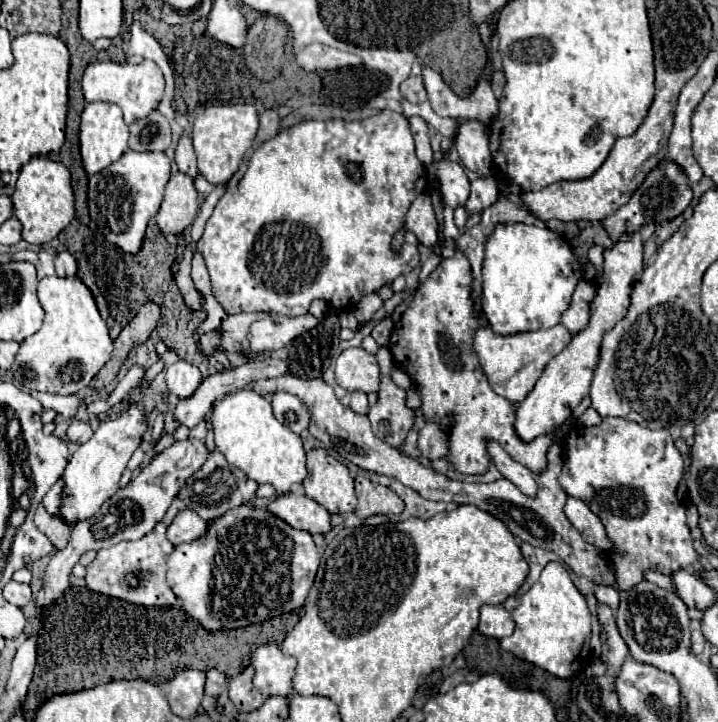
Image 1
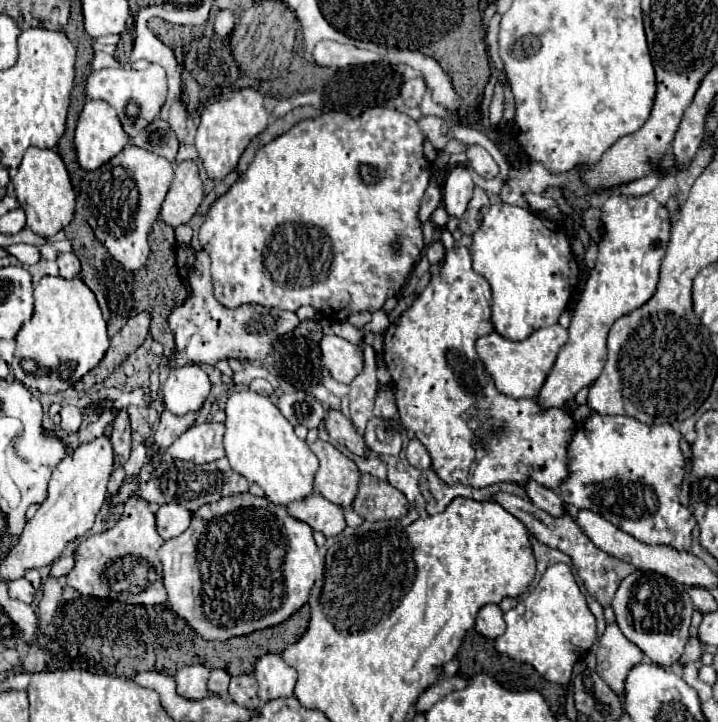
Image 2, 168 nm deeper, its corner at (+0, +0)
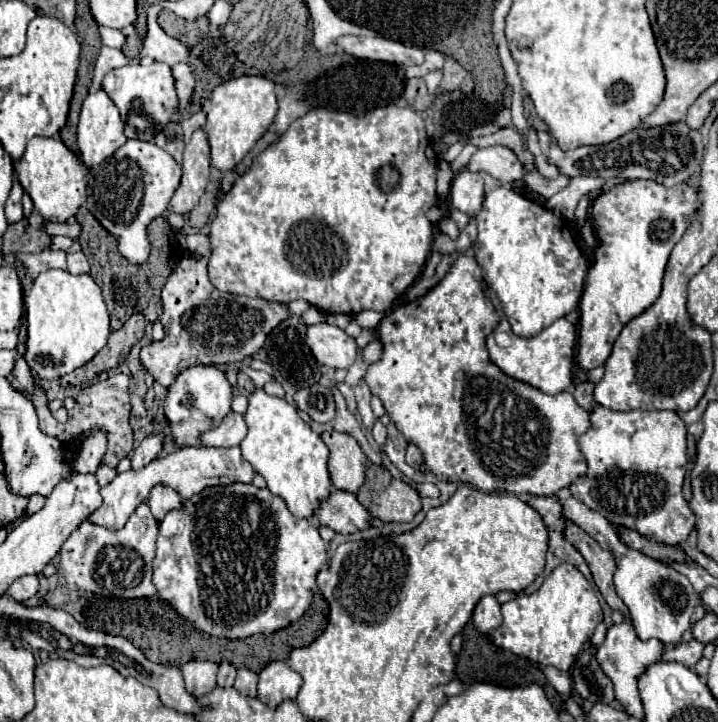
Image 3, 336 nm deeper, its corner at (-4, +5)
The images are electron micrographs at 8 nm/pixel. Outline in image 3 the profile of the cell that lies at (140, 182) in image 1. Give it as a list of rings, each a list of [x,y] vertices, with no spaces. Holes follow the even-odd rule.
[[[127,139],[127,143],[119,147],[109,159],[97,167],[91,167],[85,205],[97,217],[97,221],[117,237],[121,255],[129,263],[141,265],[147,261],[151,251],[145,229],[155,217],[161,217],[167,211],[179,181],[181,165],[169,153],[165,153],[155,143]]]

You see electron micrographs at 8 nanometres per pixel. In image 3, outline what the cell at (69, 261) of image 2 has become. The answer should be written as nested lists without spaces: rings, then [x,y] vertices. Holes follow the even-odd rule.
[[[79,251],[79,253],[69,253],[67,255],[67,271],[73,275],[81,275],[81,273],[89,273],[89,263],[87,257]]]

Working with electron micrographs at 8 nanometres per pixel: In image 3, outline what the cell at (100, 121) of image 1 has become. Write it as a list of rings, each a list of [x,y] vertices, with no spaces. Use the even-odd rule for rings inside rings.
[[[103,89],[89,93],[87,99],[83,101],[83,109],[81,109],[79,125],[77,125],[77,145],[79,145],[79,153],[81,153],[83,163],[87,167],[99,165],[107,157],[111,157],[125,141],[127,141],[127,137],[123,135],[123,121],[119,117],[117,107],[109,99],[109,95]]]

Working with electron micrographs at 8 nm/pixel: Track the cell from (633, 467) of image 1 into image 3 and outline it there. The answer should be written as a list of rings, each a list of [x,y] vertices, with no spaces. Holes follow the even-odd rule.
[[[597,405],[591,411],[591,427],[579,437],[579,449],[587,459],[587,473],[577,483],[573,483],[571,495],[585,503],[589,509],[607,517],[609,523],[617,527],[627,527],[641,533],[647,539],[681,545],[691,529],[695,527],[695,515],[689,503],[683,499],[683,479],[687,473],[687,443],[685,443],[685,423],[675,411],[611,411]]]

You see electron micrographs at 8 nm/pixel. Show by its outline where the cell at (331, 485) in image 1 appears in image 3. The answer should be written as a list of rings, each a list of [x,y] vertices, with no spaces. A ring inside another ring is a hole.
[[[327,429],[321,437],[331,451],[329,475],[331,475],[333,487],[349,493],[357,493],[357,489],[365,481],[363,463],[367,463],[367,457],[361,451],[357,439],[349,433],[339,433],[335,429]]]

